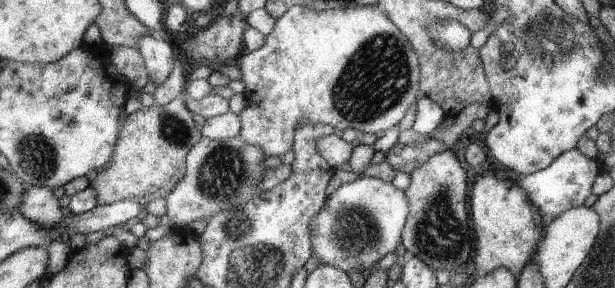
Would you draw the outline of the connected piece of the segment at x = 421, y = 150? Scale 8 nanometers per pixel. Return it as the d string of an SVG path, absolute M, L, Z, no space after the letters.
M427 138L419 144L407 144L407 146L401 146L401 144L395 144L391 150L387 150L387 162L393 170L399 170L399 172L407 172L411 174L415 168L419 168L421 164L425 164L431 156L439 154L439 152L445 152L447 146L441 142L441 140L435 140L435 138Z

